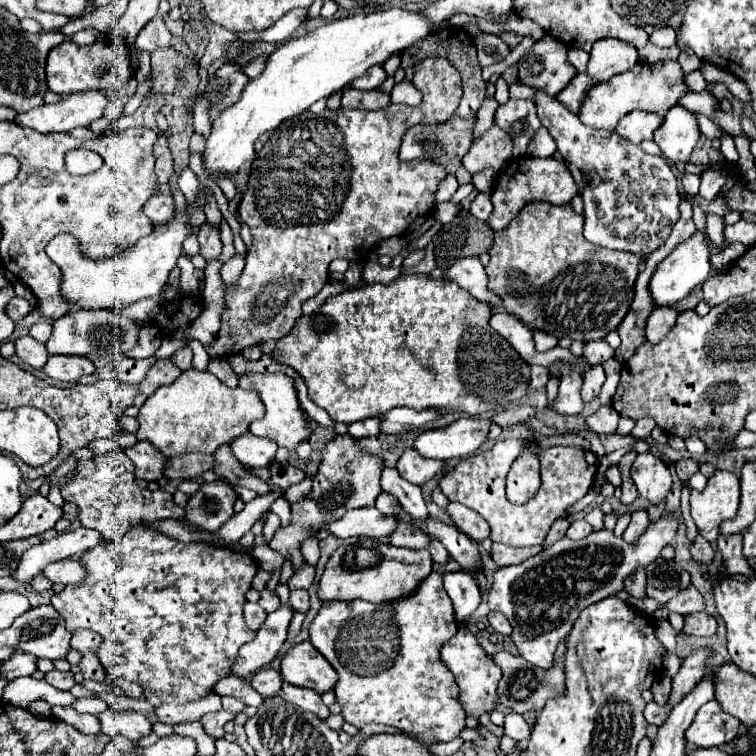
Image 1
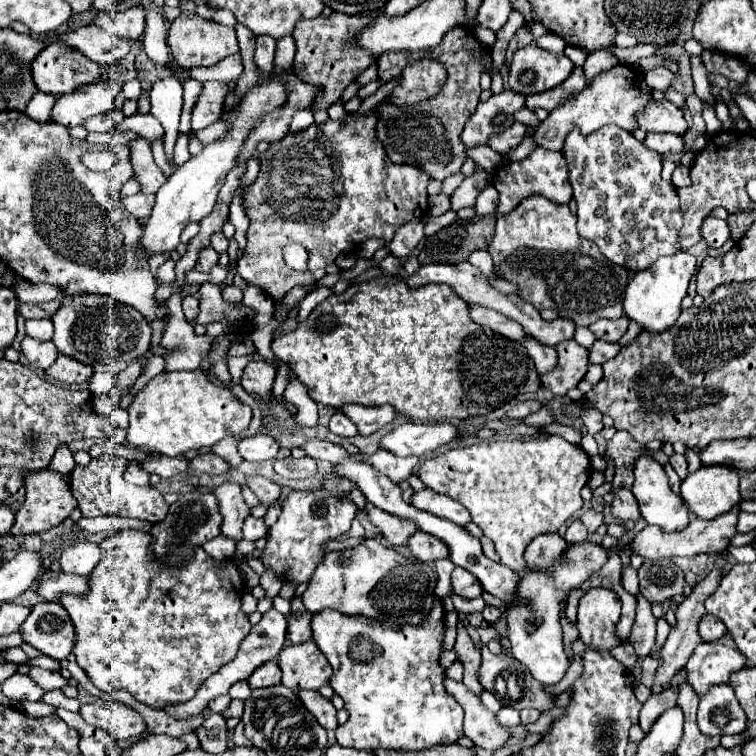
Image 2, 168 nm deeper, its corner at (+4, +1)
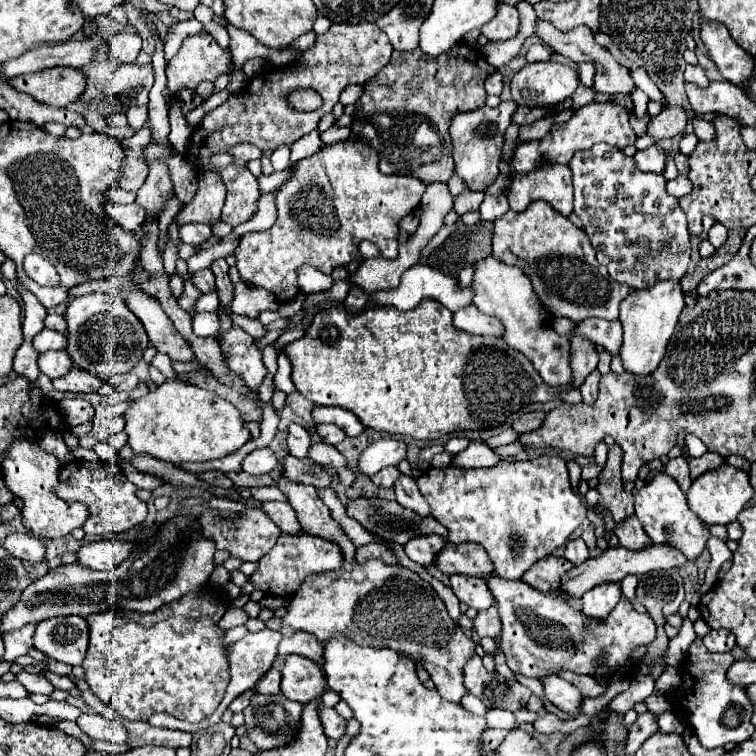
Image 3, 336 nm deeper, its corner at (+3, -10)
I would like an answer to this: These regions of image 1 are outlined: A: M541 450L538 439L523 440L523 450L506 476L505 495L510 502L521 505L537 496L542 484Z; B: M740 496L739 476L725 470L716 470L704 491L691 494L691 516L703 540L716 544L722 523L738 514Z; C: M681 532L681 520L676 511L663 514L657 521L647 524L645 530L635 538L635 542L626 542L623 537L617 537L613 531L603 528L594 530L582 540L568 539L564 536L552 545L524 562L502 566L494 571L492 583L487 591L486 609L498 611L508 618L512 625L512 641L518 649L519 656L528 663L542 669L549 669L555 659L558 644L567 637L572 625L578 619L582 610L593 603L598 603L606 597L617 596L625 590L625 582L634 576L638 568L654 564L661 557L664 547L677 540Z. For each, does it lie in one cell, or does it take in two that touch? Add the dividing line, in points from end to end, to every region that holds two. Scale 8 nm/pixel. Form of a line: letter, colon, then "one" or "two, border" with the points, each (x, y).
A: one
B: one
C: one

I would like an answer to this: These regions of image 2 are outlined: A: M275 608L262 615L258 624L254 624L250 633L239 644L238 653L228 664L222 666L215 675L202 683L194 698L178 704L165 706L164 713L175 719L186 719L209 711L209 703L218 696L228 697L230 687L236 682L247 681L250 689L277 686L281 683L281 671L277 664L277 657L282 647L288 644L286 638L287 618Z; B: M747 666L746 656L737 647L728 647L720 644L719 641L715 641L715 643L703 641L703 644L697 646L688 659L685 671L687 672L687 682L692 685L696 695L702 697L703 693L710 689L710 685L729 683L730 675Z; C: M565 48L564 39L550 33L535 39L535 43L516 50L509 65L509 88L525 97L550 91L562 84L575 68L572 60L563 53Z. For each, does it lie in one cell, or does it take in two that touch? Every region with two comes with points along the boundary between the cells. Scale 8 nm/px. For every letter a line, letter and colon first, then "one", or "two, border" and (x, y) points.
A: two, border (276, 659), (269, 659), (259, 665), (247, 680)
B: one
C: two, border (535, 43), (549, 51), (562, 53)

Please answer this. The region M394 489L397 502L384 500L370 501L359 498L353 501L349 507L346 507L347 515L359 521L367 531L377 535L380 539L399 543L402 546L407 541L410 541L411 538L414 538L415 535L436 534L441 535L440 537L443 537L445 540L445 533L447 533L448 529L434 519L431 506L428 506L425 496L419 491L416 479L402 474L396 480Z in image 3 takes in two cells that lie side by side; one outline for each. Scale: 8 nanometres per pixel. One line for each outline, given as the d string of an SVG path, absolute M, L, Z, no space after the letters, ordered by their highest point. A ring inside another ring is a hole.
M402 474L396 480L394 489L397 502L408 511L423 517L434 518L431 506L428 506L425 496L419 491L416 479Z
M356 499L349 507L346 507L347 515L359 521L367 531L377 535L380 539L391 541L392 543L399 543L402 545L414 538L415 535L426 535L436 534L441 535L445 540L445 533L447 528L441 525L439 521L434 518L423 517L415 514L413 511L408 511L398 502L384 501L384 500L367 500L367 499Z

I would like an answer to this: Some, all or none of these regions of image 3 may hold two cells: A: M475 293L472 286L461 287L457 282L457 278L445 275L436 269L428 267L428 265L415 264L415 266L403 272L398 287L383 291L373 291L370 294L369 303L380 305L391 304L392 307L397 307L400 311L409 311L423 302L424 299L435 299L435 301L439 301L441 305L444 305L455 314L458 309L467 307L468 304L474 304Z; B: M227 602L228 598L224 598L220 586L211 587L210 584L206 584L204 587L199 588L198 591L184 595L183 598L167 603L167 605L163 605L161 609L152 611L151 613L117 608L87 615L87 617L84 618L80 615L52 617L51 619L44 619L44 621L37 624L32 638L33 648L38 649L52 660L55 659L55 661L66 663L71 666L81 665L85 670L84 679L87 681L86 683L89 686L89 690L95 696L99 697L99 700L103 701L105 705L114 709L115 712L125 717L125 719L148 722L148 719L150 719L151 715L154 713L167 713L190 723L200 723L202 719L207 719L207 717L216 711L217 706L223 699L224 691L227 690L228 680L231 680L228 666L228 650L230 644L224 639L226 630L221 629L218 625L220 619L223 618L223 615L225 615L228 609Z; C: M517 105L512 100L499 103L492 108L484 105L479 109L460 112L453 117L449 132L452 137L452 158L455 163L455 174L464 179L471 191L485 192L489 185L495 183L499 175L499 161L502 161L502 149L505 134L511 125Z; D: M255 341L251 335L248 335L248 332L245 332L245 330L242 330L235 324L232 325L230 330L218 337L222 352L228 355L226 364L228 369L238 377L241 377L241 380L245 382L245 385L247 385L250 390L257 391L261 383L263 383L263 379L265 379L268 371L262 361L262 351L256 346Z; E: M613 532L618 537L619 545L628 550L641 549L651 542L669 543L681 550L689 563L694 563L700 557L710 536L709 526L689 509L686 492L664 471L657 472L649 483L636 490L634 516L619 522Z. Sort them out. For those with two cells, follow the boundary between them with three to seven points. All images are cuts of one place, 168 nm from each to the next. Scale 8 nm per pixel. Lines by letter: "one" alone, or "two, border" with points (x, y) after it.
A: one
B: two, border (84, 618), (88, 629), (88, 645), (85, 656), (80, 662), (81, 664)
C: one
D: one
E: two, border (634, 516), (642, 528), (651, 541)

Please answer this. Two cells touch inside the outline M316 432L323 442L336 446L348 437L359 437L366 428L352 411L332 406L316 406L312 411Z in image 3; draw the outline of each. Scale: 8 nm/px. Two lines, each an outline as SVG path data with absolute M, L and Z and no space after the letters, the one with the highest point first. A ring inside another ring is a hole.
M316 406L312 411L316 424L337 425L348 437L359 437L366 428L352 411L332 406Z
M316 424L316 432L321 436L323 442L332 446L336 446L346 438L346 434L343 432L343 429L340 429L337 425Z

